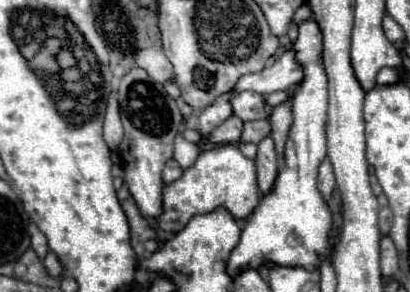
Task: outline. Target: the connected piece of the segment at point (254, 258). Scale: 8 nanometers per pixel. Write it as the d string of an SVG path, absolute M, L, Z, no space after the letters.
M313 20L299 26L299 38L293 44L293 50L305 68L305 78L293 98L293 126L285 144L283 166L275 180L273 192L263 196L255 212L247 218L241 240L229 256L227 272L231 276L239 274L247 266L259 268L263 262L275 262L279 266L303 266L313 270L319 266L321 258L331 256L327 244L331 212L317 190L317 168L327 156L327 78L321 64L321 32Z

